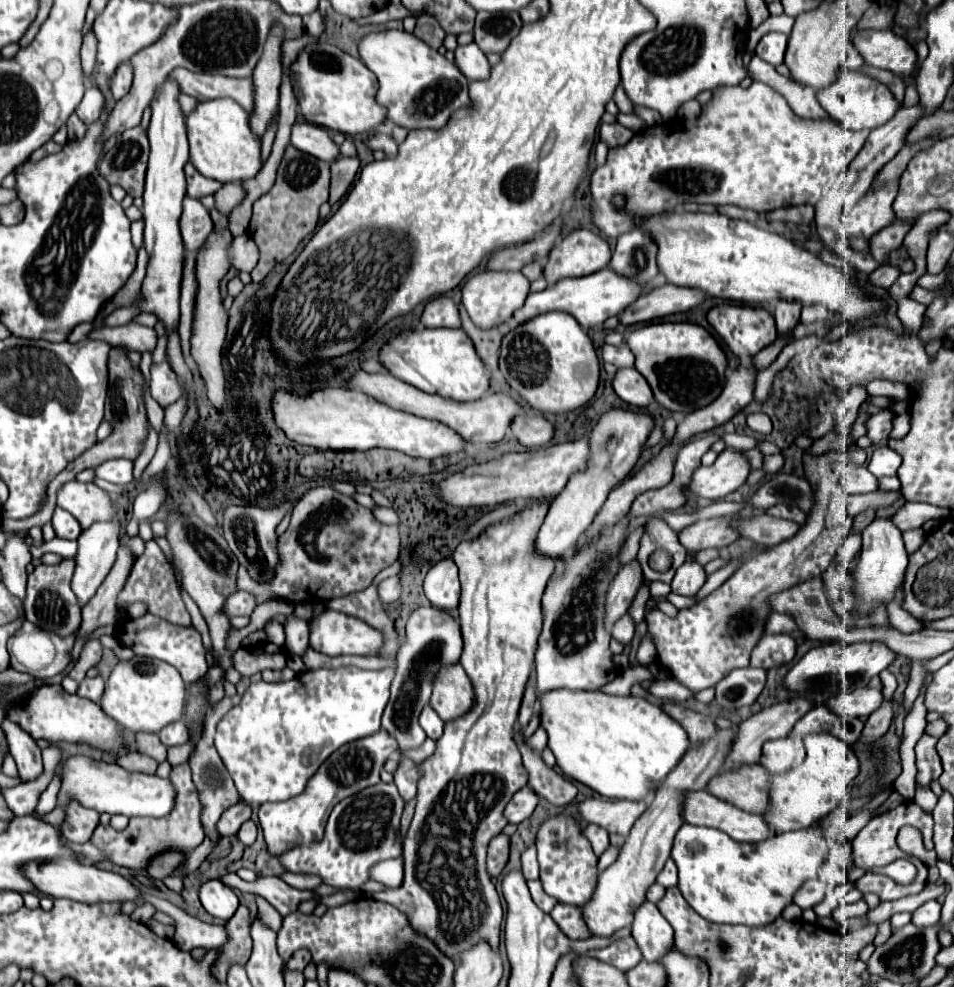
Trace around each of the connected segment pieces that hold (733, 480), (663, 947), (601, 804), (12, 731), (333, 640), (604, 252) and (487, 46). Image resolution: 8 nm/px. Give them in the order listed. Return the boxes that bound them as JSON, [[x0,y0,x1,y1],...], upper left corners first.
[[689,447,751,501],[633,901,673,961],[579,799,647,837],[1,719,43,781],[309,609,383,655],[543,229,611,285],[473,11,523,53]]

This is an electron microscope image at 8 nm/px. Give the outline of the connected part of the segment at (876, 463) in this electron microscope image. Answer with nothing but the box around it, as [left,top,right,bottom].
[869,445,901,477]

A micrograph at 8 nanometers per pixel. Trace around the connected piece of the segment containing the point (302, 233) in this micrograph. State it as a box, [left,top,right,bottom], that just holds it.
[249,145,329,281]

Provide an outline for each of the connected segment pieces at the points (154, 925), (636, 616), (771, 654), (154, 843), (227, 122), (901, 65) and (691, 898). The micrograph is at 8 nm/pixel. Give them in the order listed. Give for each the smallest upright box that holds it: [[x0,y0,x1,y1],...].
[[147,918,173,939],[629,585,651,623],[751,635,795,669],[91,763,205,871],[185,99,261,183],[853,29,917,77],[671,823,827,925]]

